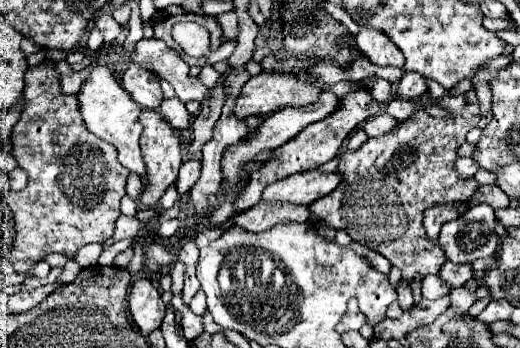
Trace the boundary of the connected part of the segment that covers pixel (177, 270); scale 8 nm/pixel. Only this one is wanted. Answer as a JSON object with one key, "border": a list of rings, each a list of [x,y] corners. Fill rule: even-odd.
{"border":[[[176,261],[175,266],[171,268],[171,278],[173,278],[173,294],[179,294],[183,290],[183,276],[185,276],[185,264],[181,261]]]}

